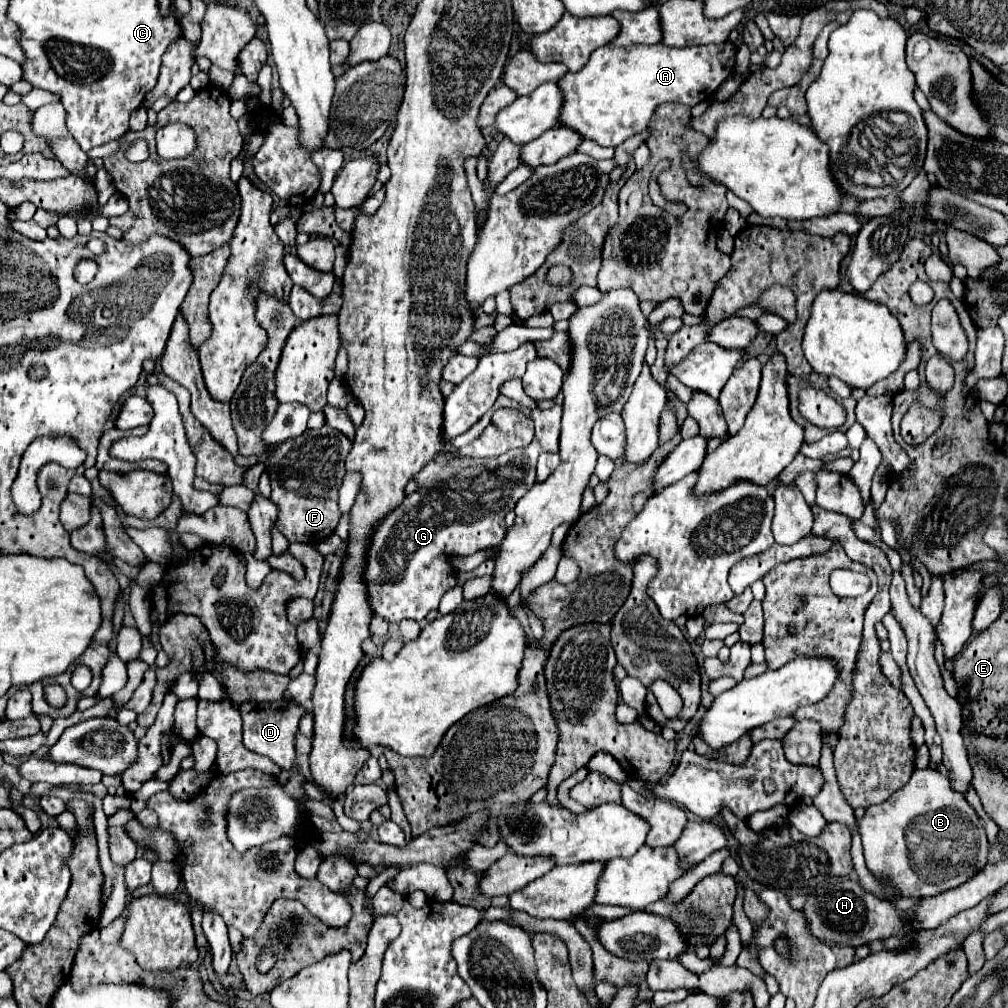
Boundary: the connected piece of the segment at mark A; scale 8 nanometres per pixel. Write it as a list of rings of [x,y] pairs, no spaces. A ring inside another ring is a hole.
[[[731,41],[687,49],[675,49],[663,43],[631,47],[605,45],[591,53],[589,63],[581,71],[567,73],[559,79],[565,95],[561,123],[579,131],[585,139],[617,147],[625,139],[649,129],[659,105],[681,103],[695,107],[703,99],[709,99],[731,77],[735,55],[737,47]]]

